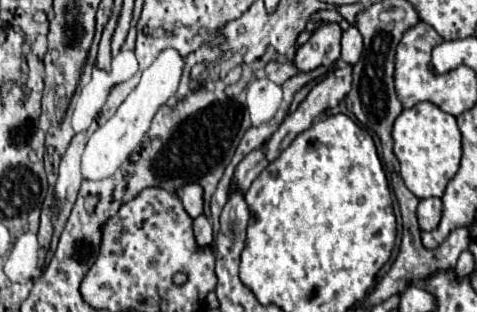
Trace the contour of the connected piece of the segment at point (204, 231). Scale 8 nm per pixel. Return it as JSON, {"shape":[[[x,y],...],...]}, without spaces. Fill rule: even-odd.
{"shape":[[[200,215],[194,219],[194,235],[200,247],[206,247],[212,243],[212,225],[206,215]]]}

